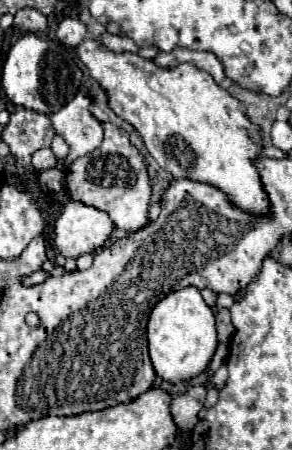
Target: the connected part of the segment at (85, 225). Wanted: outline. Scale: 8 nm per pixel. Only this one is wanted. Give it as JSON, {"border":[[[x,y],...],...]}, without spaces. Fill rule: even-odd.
{"border":[[[69,201],[55,223],[55,245],[65,257],[77,259],[83,253],[95,253],[103,247],[113,227],[115,225],[105,211],[79,201]]]}

